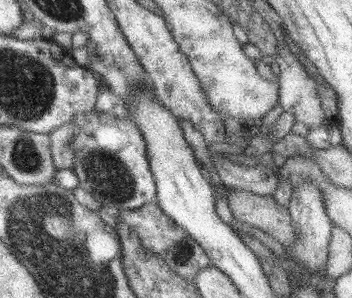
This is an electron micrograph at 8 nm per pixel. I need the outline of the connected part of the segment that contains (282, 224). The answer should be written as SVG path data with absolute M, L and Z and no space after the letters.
M233 190L228 195L227 203L238 221L270 233L285 246L292 246L296 242L290 207L281 206L272 195Z

